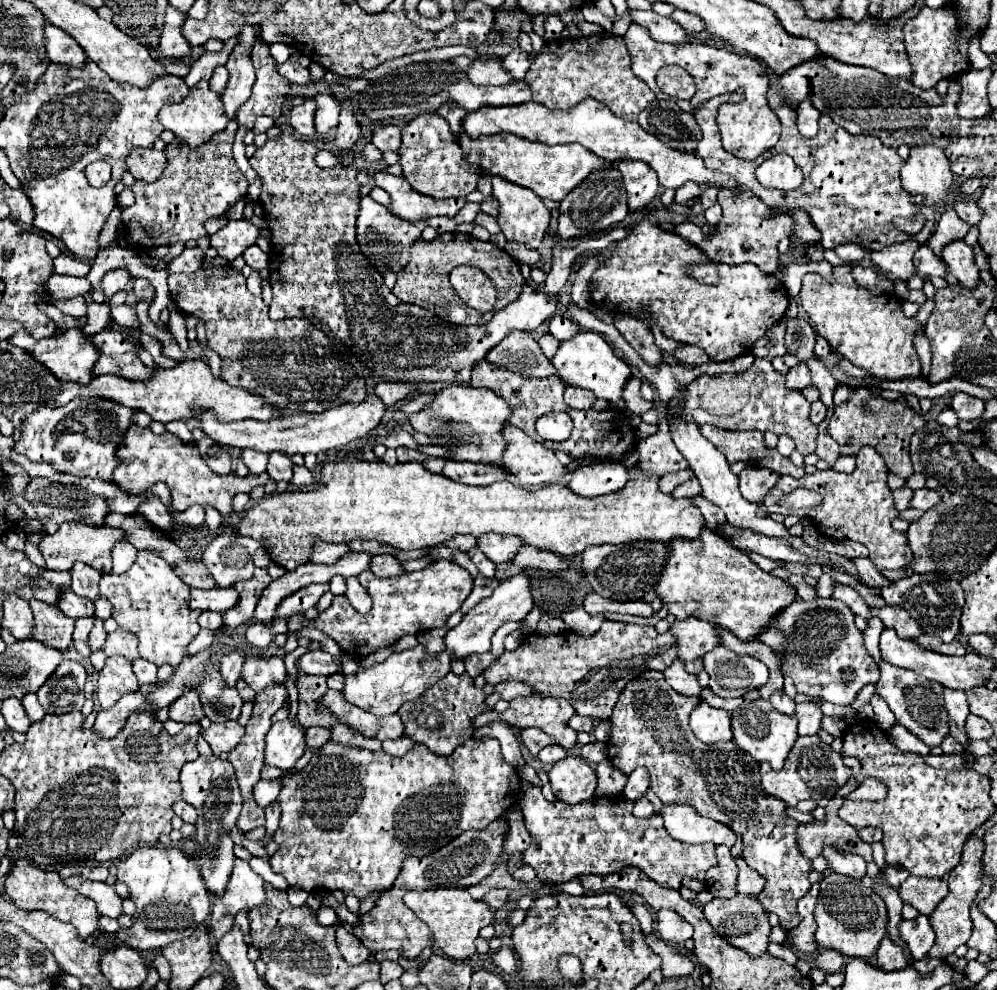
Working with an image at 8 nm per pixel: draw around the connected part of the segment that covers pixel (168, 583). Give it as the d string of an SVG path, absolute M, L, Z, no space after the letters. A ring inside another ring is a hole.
M138 551L134 565L122 575L116 575L112 571L104 573L100 579L100 595L104 595L114 605L112 617L116 619L116 623L138 637L140 657L148 659L154 665L168 663L168 665L176 667L180 663L180 659L188 655L186 645L200 633L200 625L198 625L200 611L188 609L188 605L186 605L186 599L190 597L190 587L174 573L174 569L162 557L156 557L156 553L152 553L152 551Z

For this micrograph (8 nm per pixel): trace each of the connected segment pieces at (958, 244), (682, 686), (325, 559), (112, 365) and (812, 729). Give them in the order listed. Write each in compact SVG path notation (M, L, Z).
M954 241L942 251L942 261L946 263L948 273L952 273L966 289L976 289L976 285L980 283L980 269L976 269L972 253L974 249L964 241Z
M676 659L676 661L674 661L670 667L666 667L662 673L664 673L666 683L668 683L674 691L678 691L678 693L682 693L682 695L700 695L698 679L696 679L696 675L686 673L684 661Z
M316 541L316 545L312 545L312 557L310 563L334 563L338 557L342 557L344 553L348 553L348 545L346 543L326 543L326 541Z
M124 353L124 355L102 355L94 365L96 375L116 375L126 377L128 381L148 381L152 377L154 369L146 367L136 353Z
M812 703L796 705L796 717L798 717L798 735L816 735L820 731L822 711L818 705Z

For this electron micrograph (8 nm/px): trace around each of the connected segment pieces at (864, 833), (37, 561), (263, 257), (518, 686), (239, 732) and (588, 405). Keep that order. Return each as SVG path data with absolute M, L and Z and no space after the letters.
M862 827L862 829L858 829L858 833L866 843L874 843L874 841L882 839L882 831L878 827Z
M27 538L26 543L25 543L25 549L24 552L28 559L32 561L35 565L38 565L38 567L42 569L46 569L46 564L45 561L42 557L42 554L40 553L39 549L37 546L31 544L29 539Z
M250 245L244 251L244 259L252 269L264 269L268 267L268 255L258 247L258 245Z
M508 681L508 683L502 683L502 685L498 685L498 687L496 687L496 693L500 693L500 697L502 697L504 701L512 701L514 697L531 694L532 689L525 683L518 683L518 681Z
M226 721L226 723L212 723L204 731L204 739L210 743L212 753L228 753L232 751L238 741L244 735L244 727L238 721Z
M566 387L564 391L564 401L572 409L592 409L594 407L594 393L590 389L580 389L580 387Z

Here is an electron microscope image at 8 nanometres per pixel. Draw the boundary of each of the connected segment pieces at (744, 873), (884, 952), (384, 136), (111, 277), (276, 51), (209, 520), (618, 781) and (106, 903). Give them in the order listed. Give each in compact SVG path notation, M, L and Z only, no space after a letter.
M736 858L735 863L740 869L740 873L738 873L738 893L758 895L764 887L764 877L760 873L756 873L754 869L750 869L742 858Z
M888 935L880 941L876 959L878 959L878 967L884 971L898 971L898 969L906 967L906 957L904 957L902 949Z
M392 123L378 127L372 135L372 143L380 149L380 153L398 151L400 149L400 127Z
M124 269L108 271L108 273L102 277L102 281L100 281L100 287L102 287L104 297L112 297L114 293L122 291L122 289L128 285L128 281L130 281L128 271L124 271Z
M272 43L272 45L270 45L270 55L272 55L278 63L288 61L290 53L292 53L292 47L290 47L290 45L284 45L284 43Z
M213 507L206 508L205 524L211 534L219 534L219 525L222 522L221 514Z
M602 761L596 767L596 776L598 778L596 797L615 796L622 791L626 783L626 775L620 769L616 769L610 761Z
M68 877L64 883L70 889L76 889L78 893L94 899L100 915L106 915L106 917L114 917L116 919L122 913L120 897L116 895L114 887L108 887L106 883L88 881L88 879L82 879L82 877Z

